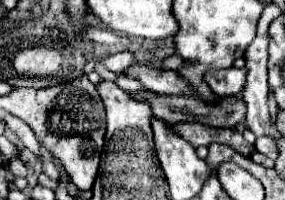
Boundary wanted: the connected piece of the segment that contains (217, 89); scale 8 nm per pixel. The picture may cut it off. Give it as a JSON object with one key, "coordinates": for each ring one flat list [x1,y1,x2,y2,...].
{"coordinates":[[229,68,229,70,217,70,205,76,207,84,217,96,233,96,243,90,243,82,247,80,247,70,245,68]]}

